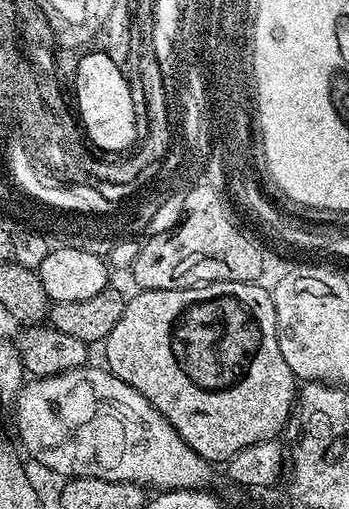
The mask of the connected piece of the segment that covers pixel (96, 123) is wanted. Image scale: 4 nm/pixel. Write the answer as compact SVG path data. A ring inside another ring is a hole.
M102 49L94 50L93 54L86 54L87 52L80 54L82 55L80 63L76 66L74 110L87 141L89 143L92 141L100 150L109 150L112 153L108 153L109 155L116 156L121 152L131 151L137 141L138 102L134 97L133 83L124 77L119 64L114 63Z

